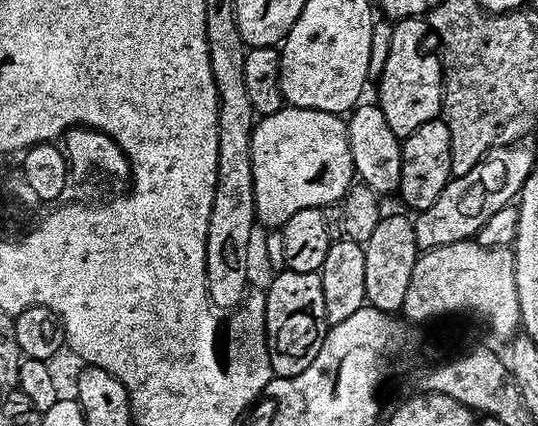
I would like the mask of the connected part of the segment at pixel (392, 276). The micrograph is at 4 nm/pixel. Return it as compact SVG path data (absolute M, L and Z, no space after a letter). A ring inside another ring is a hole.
M381 215L374 234L364 243L366 258L365 301L383 312L399 313L406 302L406 290L410 287L410 274L414 274L414 262L418 251L414 238L414 224L404 216Z

